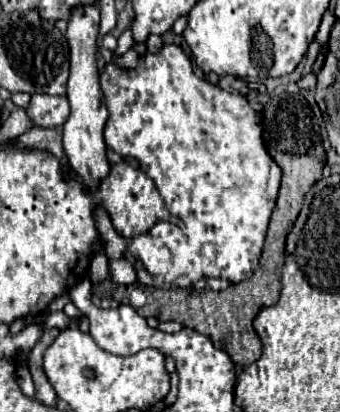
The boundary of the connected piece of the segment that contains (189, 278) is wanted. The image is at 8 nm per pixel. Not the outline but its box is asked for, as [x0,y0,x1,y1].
[99,44,281,288]

